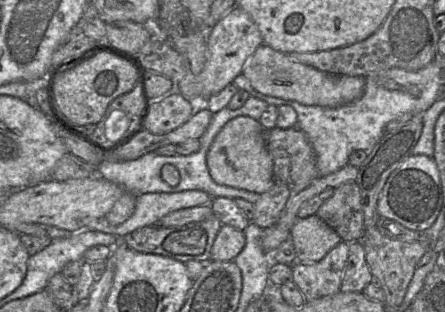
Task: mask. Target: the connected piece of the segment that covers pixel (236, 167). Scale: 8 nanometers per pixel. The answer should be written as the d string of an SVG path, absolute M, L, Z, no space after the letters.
M239 116L230 120L215 136L207 154L211 178L219 185L263 194L274 184L273 161L265 139L265 129L259 121Z

